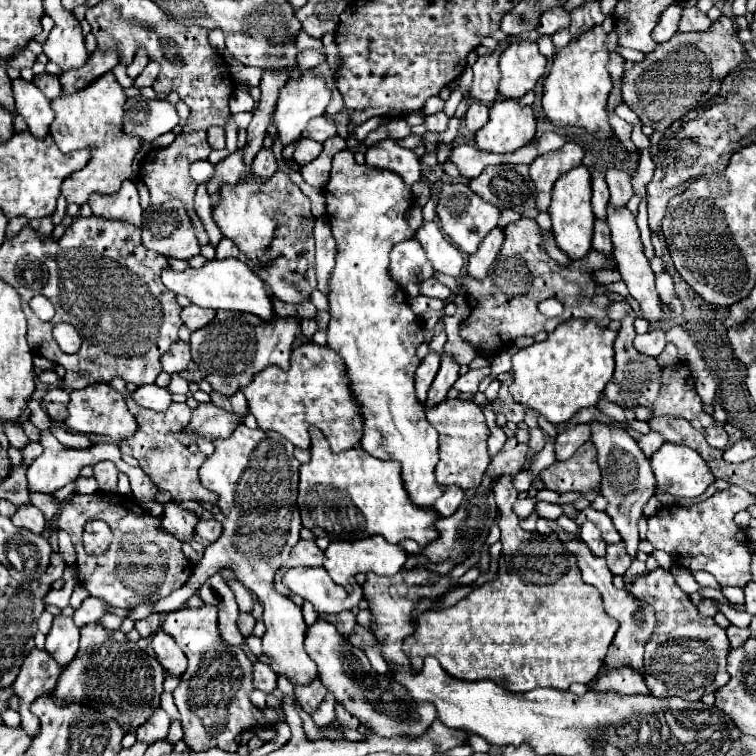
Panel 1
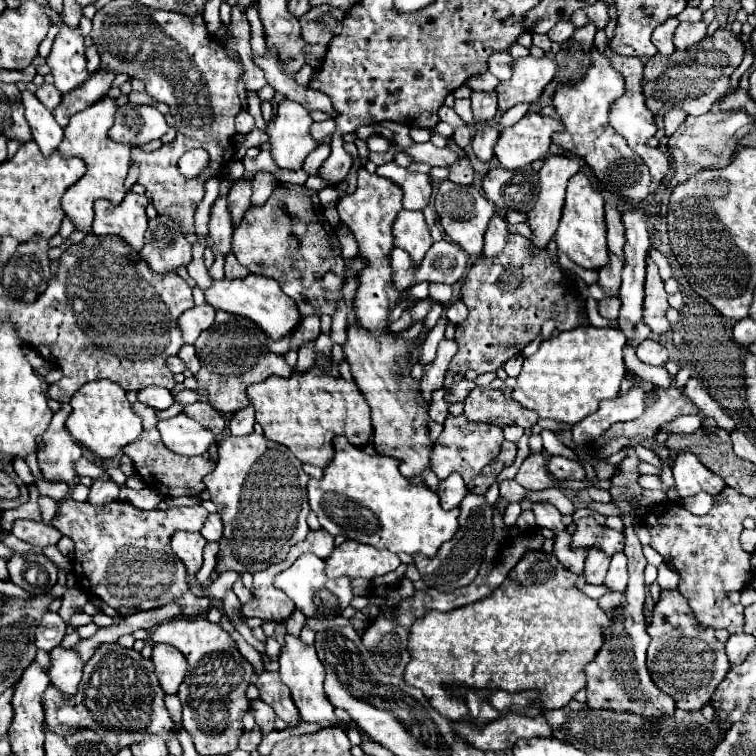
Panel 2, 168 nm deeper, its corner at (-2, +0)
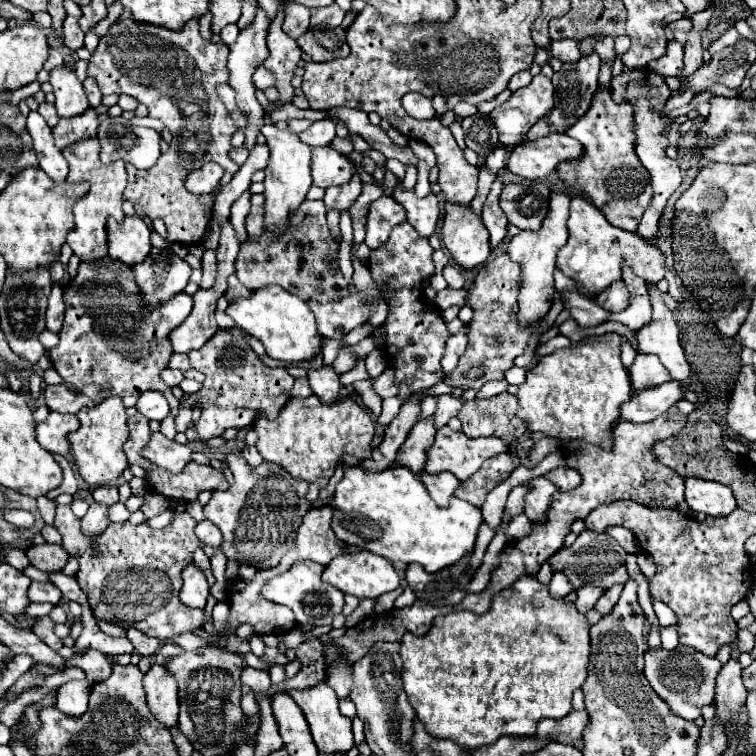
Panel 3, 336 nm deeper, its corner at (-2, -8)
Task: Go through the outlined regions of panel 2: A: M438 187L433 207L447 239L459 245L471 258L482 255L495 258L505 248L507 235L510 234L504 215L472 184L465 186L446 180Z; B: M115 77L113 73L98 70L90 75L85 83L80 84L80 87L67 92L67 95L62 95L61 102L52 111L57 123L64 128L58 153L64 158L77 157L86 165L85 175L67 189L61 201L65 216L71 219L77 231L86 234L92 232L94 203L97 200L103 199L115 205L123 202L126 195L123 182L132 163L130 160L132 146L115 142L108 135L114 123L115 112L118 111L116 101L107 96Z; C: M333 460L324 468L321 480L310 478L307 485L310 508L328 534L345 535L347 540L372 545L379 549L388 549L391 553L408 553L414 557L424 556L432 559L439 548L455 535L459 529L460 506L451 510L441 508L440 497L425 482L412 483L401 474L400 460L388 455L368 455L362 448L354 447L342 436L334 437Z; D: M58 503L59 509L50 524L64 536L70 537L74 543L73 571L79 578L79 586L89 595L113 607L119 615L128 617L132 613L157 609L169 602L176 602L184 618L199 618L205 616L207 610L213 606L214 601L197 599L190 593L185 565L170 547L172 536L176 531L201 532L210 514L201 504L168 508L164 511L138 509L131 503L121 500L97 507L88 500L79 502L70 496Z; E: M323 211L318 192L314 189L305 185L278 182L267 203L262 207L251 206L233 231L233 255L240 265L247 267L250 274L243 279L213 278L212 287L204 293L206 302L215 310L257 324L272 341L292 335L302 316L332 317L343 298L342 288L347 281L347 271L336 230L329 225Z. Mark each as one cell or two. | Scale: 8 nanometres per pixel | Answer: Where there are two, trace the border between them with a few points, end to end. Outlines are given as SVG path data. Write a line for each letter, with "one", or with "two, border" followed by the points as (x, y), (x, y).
A: two, border (496, 210), (490, 217), (483, 235), (483, 254)
B: two, border (106, 96), (98, 99), (83, 110), (75, 112), (64, 127)
C: one
D: one
E: two, border (250, 274), (264, 274), (273, 278), (295, 301), (301, 316)

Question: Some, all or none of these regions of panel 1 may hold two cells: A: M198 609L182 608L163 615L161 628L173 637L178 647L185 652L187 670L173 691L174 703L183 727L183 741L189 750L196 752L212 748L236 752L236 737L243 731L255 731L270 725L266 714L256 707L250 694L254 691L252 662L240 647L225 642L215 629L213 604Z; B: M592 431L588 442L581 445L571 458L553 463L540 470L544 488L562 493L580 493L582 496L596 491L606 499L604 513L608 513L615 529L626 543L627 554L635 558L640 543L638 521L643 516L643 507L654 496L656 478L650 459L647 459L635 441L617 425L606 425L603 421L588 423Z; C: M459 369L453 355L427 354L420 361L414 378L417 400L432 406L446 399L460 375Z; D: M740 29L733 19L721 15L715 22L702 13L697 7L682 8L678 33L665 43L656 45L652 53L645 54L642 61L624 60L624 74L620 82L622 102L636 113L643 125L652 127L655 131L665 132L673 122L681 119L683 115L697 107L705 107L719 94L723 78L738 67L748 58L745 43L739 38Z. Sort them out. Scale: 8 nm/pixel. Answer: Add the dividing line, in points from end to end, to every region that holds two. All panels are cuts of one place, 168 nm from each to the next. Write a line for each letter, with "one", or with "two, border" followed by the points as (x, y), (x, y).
A: one
B: two, border (590, 439), (594, 444), (597, 463), (600, 469), (600, 493)
C: two, border (441, 356), (434, 378), (427, 389), (424, 402)
D: two, border (712, 23), (704, 30), (678, 32)

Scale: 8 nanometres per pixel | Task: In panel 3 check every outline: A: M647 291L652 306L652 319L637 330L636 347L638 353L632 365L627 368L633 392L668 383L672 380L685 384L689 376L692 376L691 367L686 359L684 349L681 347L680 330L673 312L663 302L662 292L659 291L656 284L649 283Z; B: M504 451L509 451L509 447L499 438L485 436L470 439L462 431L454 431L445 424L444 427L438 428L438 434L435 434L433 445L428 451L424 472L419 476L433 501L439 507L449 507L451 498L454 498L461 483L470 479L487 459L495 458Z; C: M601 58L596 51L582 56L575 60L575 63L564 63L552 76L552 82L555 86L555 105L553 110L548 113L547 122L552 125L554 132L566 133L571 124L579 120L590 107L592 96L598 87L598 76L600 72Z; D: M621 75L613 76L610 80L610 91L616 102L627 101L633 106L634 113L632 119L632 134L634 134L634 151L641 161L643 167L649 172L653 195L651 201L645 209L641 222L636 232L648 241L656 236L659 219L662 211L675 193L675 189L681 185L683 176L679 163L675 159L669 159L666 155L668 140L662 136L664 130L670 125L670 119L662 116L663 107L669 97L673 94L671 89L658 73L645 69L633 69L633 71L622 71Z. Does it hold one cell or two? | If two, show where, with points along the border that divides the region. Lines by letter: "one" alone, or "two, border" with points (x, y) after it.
A: two, border (638, 352), (653, 353), (672, 379)
B: two, border (424, 472), (432, 474), (439, 474), (443, 471), (451, 472), (461, 482)
C: one
D: one

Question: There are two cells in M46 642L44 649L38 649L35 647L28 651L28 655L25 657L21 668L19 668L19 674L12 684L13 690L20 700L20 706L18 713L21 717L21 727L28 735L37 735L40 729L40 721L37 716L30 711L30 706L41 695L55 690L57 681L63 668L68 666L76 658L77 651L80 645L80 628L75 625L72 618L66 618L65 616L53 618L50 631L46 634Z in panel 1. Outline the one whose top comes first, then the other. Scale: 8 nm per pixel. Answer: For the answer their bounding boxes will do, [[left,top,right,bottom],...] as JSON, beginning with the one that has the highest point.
[[45,618,80,667],[12,647,63,735]]

